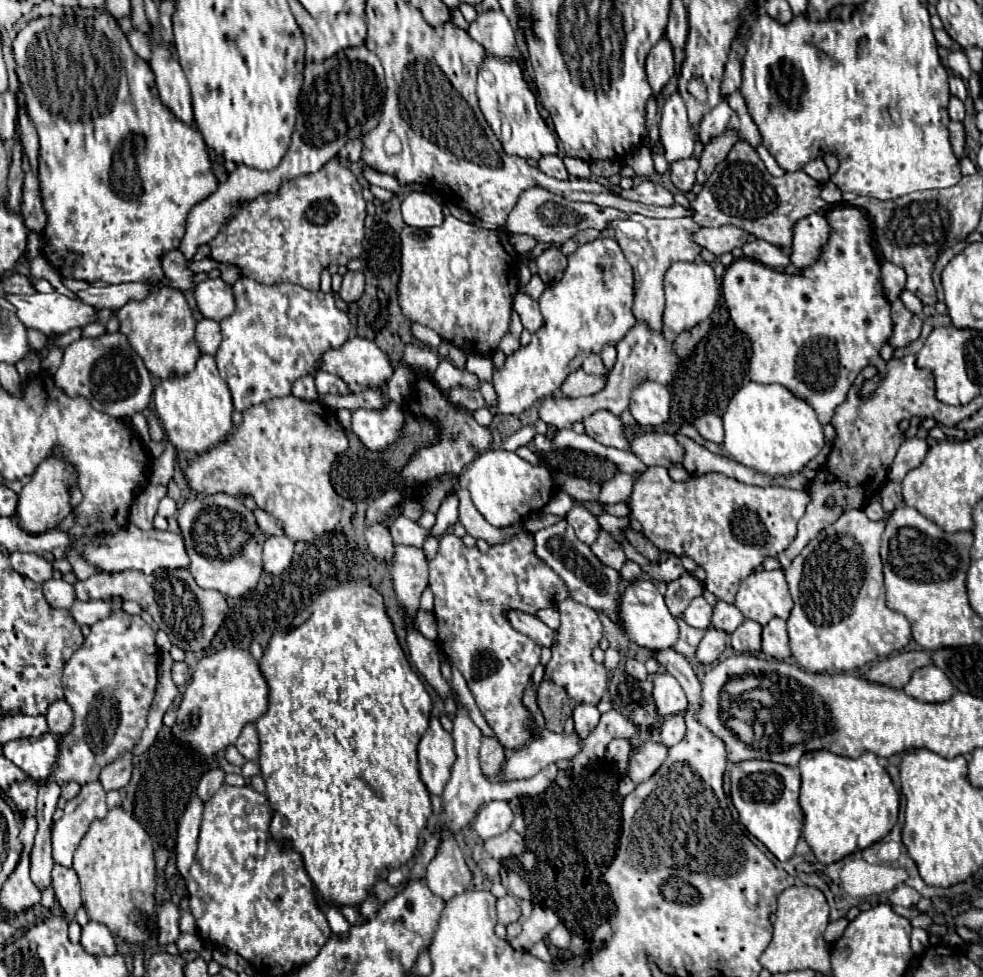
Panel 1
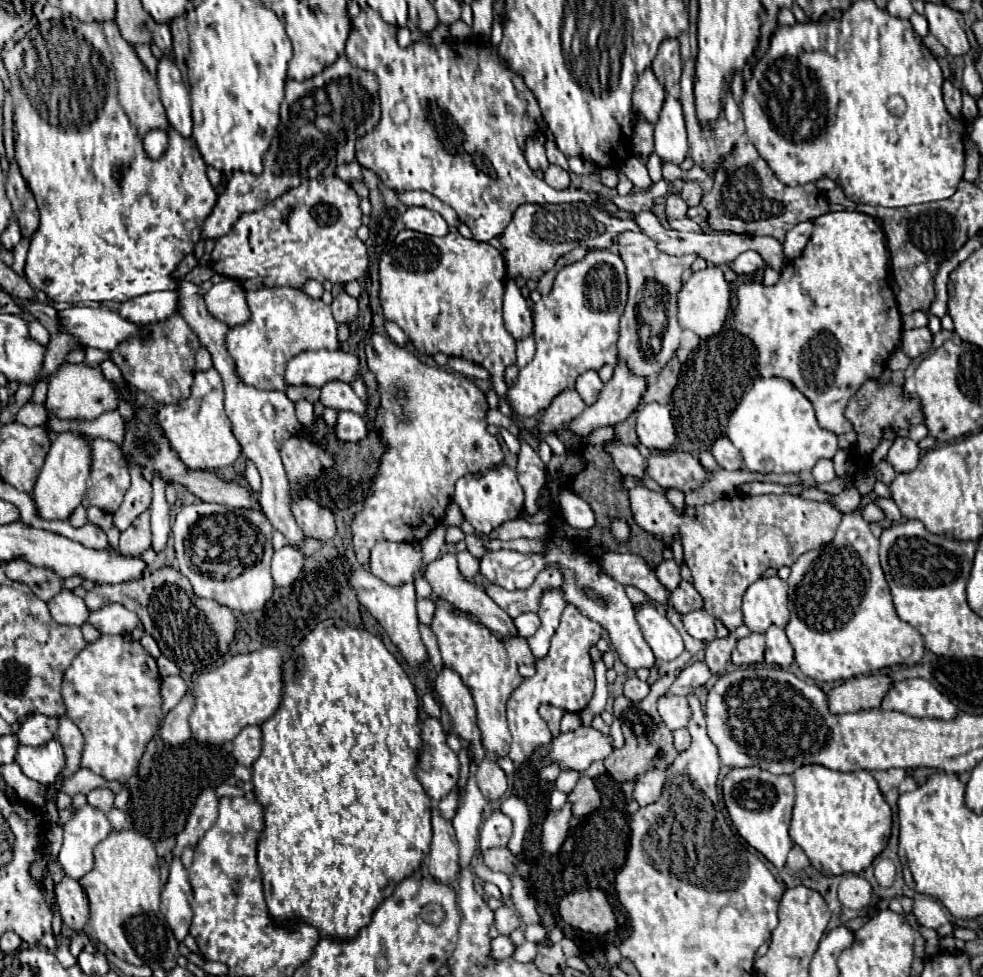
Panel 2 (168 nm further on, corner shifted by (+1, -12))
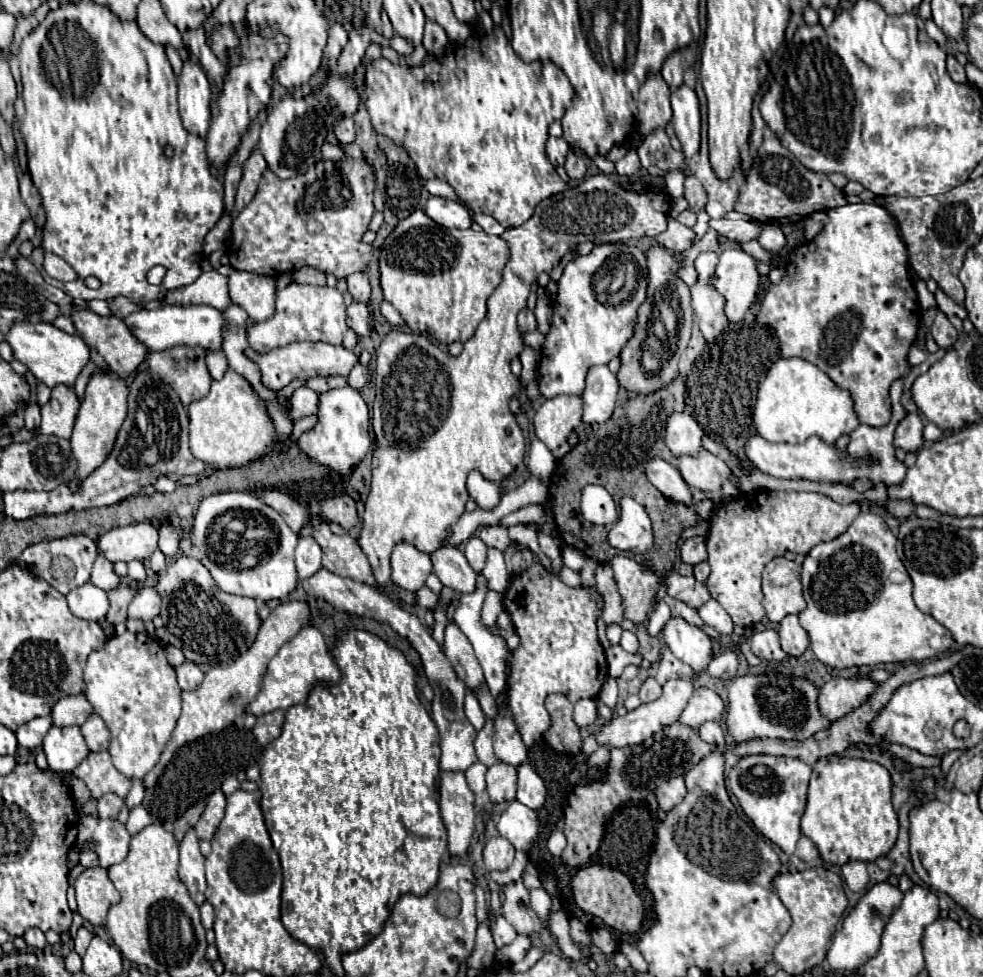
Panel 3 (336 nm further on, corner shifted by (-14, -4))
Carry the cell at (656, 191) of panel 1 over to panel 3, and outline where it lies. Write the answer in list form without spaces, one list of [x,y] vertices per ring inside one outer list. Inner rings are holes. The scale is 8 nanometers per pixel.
[[[713,219],[713,221],[709,221],[709,227],[715,229],[717,233],[725,235],[731,241],[737,241],[737,243],[759,239],[759,233],[763,231],[763,223],[753,221],[753,219],[739,219],[739,221]]]

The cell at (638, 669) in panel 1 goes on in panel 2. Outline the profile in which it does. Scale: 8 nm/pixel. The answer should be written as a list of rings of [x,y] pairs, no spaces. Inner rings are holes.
[[[628,677],[628,681],[624,683],[624,695],[632,701],[642,701],[648,693],[650,693],[650,685],[640,681],[638,677]]]

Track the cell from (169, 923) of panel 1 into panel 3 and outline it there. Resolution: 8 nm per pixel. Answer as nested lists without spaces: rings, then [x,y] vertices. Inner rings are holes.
[[[187,829],[183,841],[179,843],[179,879],[187,885],[193,901],[197,905],[205,903],[205,871],[203,863],[205,857],[199,851],[199,839],[195,835],[195,829]]]

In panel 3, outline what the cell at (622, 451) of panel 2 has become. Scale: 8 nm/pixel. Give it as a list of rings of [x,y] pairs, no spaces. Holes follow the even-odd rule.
[[[651,459],[647,463],[647,479],[671,501],[683,503],[683,505],[693,505],[693,495],[689,485],[683,481],[681,473],[669,465],[663,459]]]

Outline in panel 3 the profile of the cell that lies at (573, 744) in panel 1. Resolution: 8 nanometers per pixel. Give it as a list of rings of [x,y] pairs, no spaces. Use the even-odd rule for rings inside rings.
[[[671,679],[663,685],[663,695],[653,701],[653,703],[647,703],[647,705],[641,705],[637,707],[635,711],[629,711],[625,717],[615,717],[611,723],[605,723],[601,727],[601,731],[597,731],[597,741],[601,745],[609,745],[611,749],[613,747],[627,747],[627,745],[637,745],[637,743],[643,743],[645,739],[649,739],[651,735],[655,735],[657,731],[661,731],[663,727],[675,723],[683,709],[687,707],[687,701],[693,693],[693,679],[691,681],[685,681],[685,679]]]

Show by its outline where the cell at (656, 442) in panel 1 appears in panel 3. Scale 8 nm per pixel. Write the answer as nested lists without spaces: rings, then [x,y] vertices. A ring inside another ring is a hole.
[[[701,451],[699,457],[679,457],[677,467],[685,483],[701,491],[719,491],[721,485],[731,479],[727,463],[709,451]]]

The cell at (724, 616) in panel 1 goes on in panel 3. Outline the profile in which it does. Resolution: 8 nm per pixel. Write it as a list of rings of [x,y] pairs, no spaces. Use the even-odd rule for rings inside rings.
[[[725,651],[725,653],[713,657],[713,661],[711,661],[709,667],[707,667],[707,673],[709,673],[711,677],[721,679],[721,681],[729,681],[729,679],[735,677],[737,665],[739,665],[737,655],[735,655],[733,651]]]

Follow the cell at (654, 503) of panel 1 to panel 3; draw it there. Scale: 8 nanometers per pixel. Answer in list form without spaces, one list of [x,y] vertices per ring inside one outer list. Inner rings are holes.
[[[763,491],[759,495],[739,495],[737,499],[717,507],[711,515],[707,535],[707,553],[711,575],[707,587],[739,627],[751,627],[765,617],[761,571],[763,567],[787,551],[807,555],[815,545],[831,541],[847,531],[859,515],[859,505],[839,505],[823,493],[805,491]]]

